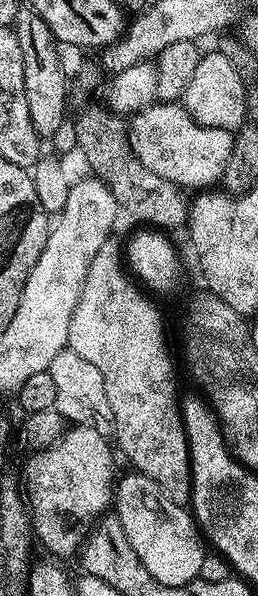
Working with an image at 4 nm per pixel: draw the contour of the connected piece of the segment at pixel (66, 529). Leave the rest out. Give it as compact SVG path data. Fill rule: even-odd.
M72 425L65 430L64 434L59 435L49 447L44 447L40 451L33 451L27 456L28 464L24 467L24 483L28 486L28 495L26 491L26 506L28 514L32 517L32 530L35 538L42 546L46 547L51 556L60 557L56 555L72 555L75 556L79 552L80 544L85 538L86 532L89 530L90 524L97 520L101 515L105 514L113 506L114 503L114 475L112 479L112 447L109 436L98 433L98 429L93 427L81 427L79 425Z

